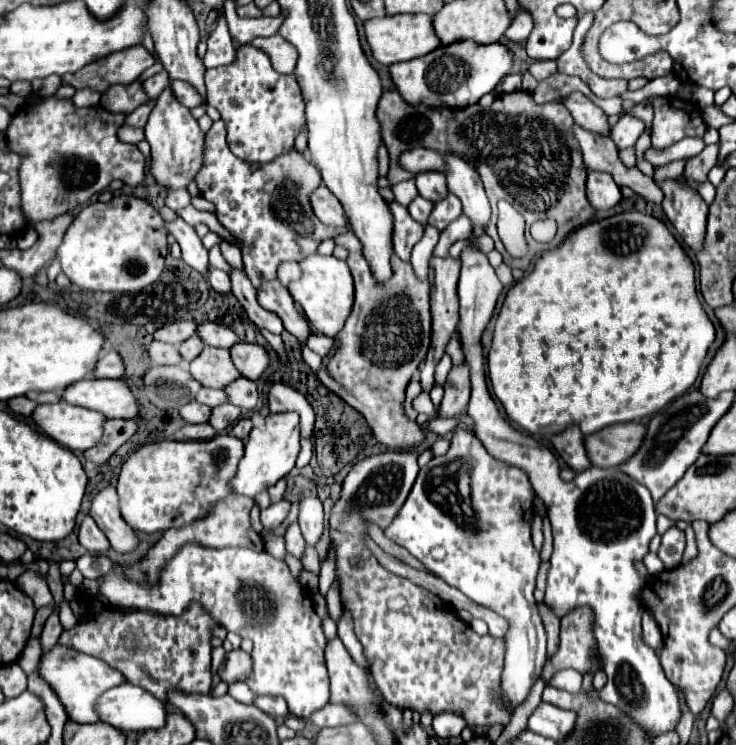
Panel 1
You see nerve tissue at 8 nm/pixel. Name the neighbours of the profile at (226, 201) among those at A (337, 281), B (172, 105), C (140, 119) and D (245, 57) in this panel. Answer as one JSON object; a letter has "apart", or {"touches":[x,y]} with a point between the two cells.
{"A":{"touches":[307,255]},"B":{"touches":[202,157]},"C":"apart","D":{"touches":[242,158]}}

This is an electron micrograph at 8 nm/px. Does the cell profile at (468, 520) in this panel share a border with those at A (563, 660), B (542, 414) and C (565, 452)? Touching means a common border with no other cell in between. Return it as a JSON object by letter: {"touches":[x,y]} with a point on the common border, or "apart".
{"A":{"touches":[543,666]},"B":"apart","C":"apart"}

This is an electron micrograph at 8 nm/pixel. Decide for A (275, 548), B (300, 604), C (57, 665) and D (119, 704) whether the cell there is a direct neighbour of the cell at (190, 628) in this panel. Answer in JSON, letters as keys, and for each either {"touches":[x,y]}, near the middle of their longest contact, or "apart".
{"A":"apart","B":{"touches":[189,608]},"C":{"touches":[95,657]},"D":{"touches":[146,690]}}

